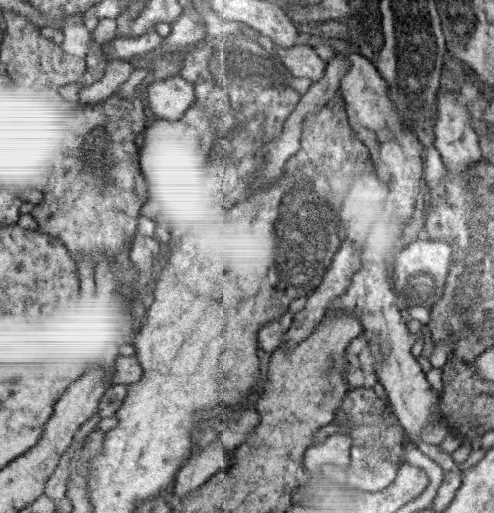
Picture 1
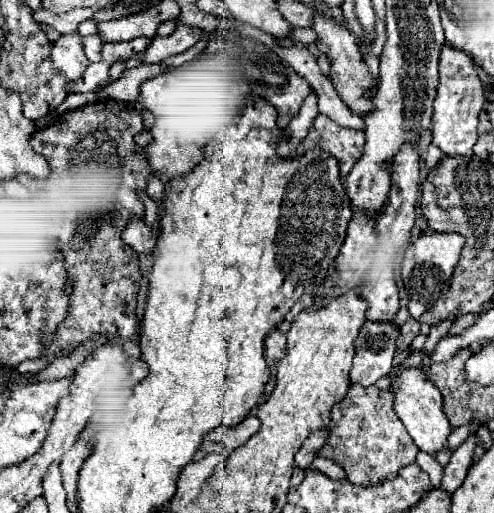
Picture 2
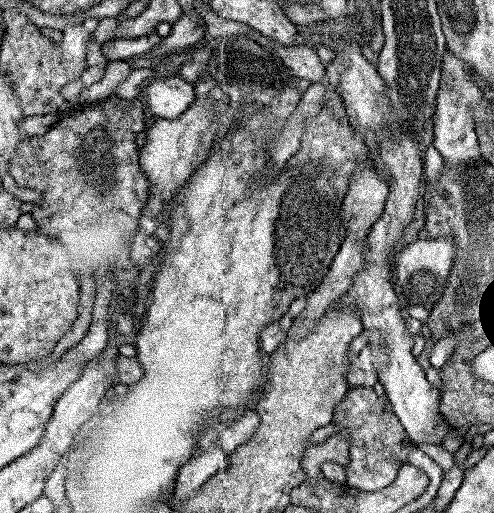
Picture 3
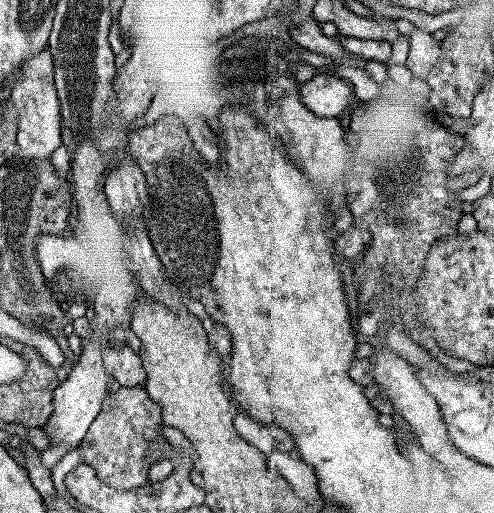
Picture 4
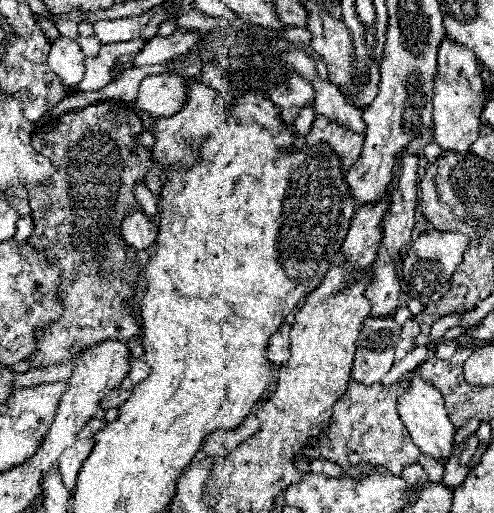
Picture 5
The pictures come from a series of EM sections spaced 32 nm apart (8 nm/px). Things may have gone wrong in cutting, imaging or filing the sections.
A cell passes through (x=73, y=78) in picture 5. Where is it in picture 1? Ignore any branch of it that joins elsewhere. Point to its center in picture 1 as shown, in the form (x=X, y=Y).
(x=78, y=39)

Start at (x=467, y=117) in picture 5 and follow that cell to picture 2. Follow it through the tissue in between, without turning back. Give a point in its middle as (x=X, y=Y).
(x=460, y=99)

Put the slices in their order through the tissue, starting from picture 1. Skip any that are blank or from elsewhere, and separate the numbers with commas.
1, 3, 4, 2, 5

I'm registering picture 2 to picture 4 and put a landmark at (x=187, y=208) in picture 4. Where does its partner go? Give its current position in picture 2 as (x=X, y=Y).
(x=306, y=208)

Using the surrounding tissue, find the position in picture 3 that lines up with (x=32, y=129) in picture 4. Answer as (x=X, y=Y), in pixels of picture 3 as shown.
(x=461, y=129)

